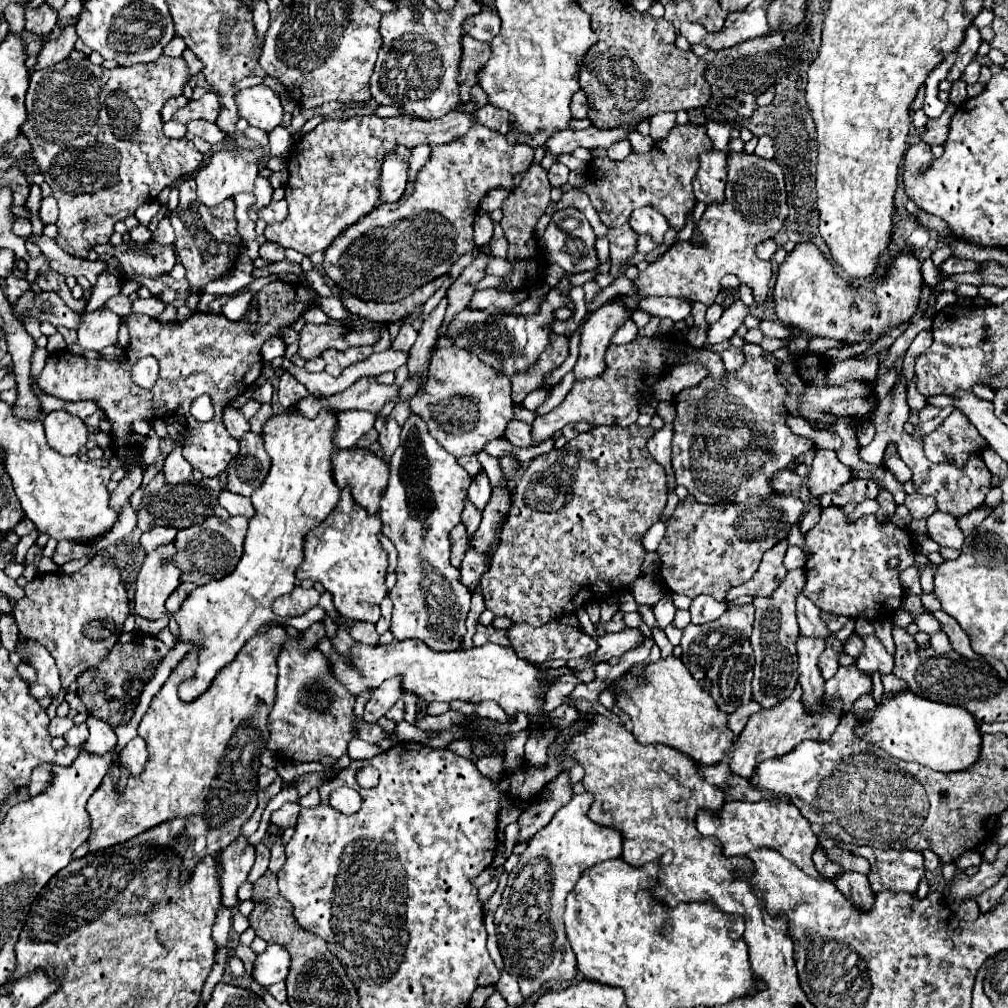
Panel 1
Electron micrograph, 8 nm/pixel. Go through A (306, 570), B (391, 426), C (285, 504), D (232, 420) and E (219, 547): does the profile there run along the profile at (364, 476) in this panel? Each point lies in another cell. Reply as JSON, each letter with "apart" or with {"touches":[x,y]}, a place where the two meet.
{"A":{"touches":[356,501]},"B":{"touches":[383,459]},"C":{"touches":[333,469]},"D":"apart","E":"apart"}

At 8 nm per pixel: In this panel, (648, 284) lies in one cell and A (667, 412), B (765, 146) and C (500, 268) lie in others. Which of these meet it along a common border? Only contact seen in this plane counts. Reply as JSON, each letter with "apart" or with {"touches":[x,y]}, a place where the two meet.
{"A":"apart","B":{"touches":[762,157]},"C":"apart"}

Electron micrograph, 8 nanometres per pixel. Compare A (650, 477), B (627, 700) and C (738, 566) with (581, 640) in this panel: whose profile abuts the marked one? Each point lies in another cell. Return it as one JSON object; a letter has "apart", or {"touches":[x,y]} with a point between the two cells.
{"A":{"touches":[539,625]},"B":"apart","C":"apart"}

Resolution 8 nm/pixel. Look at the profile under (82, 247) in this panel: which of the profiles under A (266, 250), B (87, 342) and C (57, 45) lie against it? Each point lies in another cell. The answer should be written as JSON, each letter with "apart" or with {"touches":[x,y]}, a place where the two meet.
{"A":"apart","B":"apart","C":{"touches":[51,65]}}

